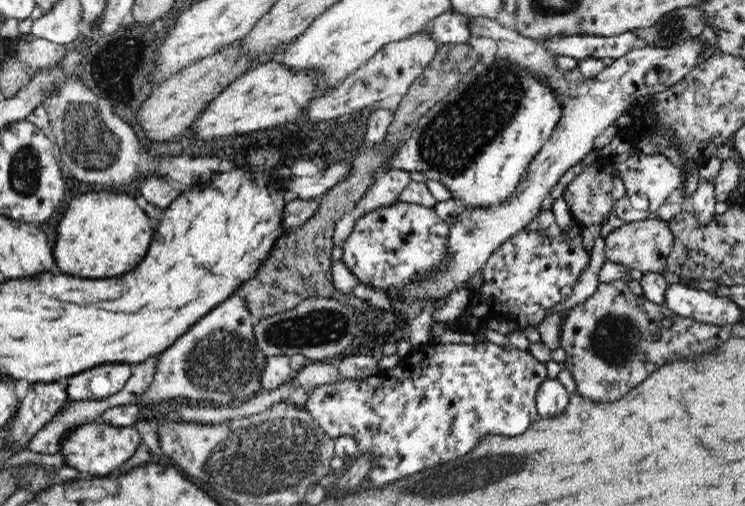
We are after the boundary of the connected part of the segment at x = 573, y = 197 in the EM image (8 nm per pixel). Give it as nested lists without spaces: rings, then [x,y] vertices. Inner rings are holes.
[[[599,154],[591,164],[586,164],[582,172],[568,184],[563,198],[570,209],[573,222],[578,228],[604,224],[606,217],[612,213],[613,204],[616,200],[611,196],[613,178],[618,177],[617,162],[613,156]]]

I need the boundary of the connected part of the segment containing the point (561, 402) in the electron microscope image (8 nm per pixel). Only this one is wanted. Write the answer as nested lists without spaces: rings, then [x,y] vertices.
[[[546,378],[536,392],[536,410],[540,417],[554,417],[566,410],[570,394],[558,379]]]

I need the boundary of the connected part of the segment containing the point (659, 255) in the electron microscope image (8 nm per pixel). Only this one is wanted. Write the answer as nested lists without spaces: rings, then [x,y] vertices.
[[[651,215],[651,217],[646,218],[646,220],[638,220],[636,222],[628,223],[624,222],[620,228],[611,232],[605,238],[605,253],[608,261],[623,264],[630,268],[636,268],[636,270],[640,270],[642,273],[663,273],[664,279],[666,279],[668,285],[681,282],[682,284],[691,286],[692,282],[694,282],[694,284],[704,291],[717,287],[718,284],[715,282],[707,280],[696,282],[692,279],[684,279],[683,277],[667,270],[666,258],[673,251],[674,239],[668,221]]]

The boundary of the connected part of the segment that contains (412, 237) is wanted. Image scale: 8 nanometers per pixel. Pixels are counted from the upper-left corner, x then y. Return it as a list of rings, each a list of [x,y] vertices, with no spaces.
[[[397,200],[390,206],[374,208],[364,216],[354,220],[352,232],[341,246],[342,261],[356,276],[360,283],[380,288],[390,296],[399,296],[408,283],[418,283],[425,279],[426,273],[433,273],[440,269],[445,271],[445,264],[449,263],[449,228],[450,225],[442,220],[433,207],[426,208],[418,204],[410,204]]]

